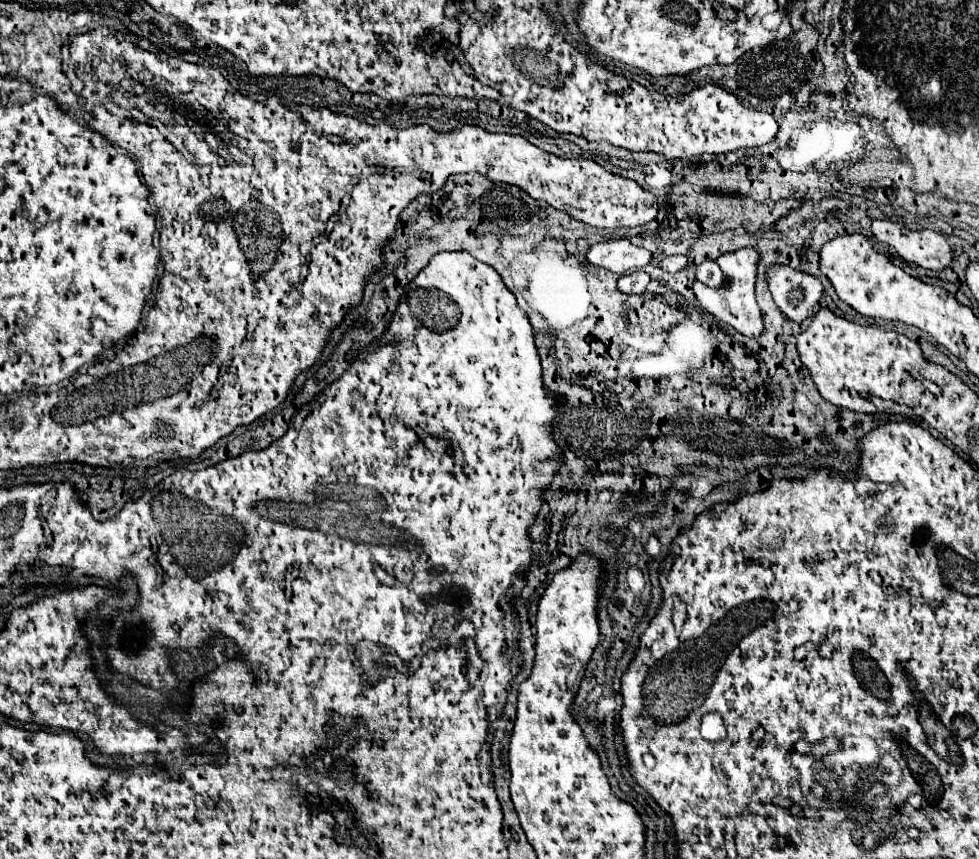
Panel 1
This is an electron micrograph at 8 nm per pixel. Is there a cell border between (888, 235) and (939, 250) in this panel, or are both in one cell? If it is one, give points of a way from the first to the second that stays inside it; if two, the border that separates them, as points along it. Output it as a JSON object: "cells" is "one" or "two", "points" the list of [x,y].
{"cells":"one","points":[[924,253]]}

